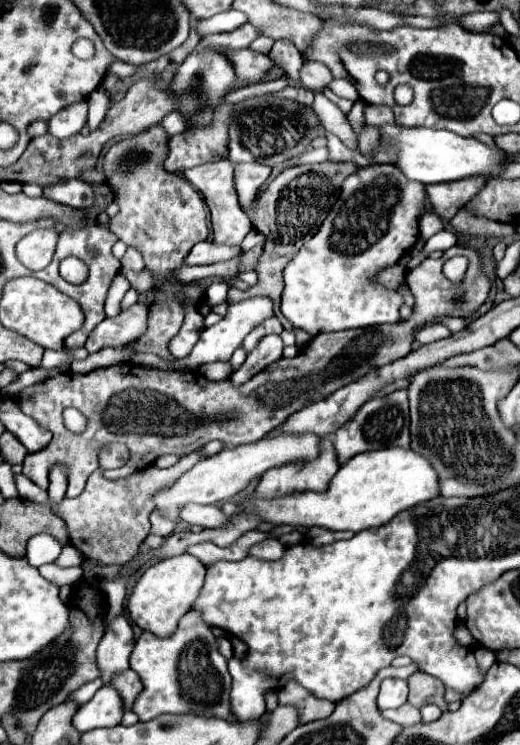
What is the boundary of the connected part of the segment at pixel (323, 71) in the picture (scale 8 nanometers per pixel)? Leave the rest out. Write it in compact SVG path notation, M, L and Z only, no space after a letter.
M307 60L307 62L303 62L303 66L299 70L299 78L301 78L301 84L309 90L323 90L333 80L333 74L323 62Z

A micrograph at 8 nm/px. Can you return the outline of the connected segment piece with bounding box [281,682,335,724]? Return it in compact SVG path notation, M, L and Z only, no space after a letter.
M287 682L281 688L281 702L291 702L291 706L297 710L299 724L307 724L307 722L313 722L319 718L327 718L335 710L333 702L315 698L311 692L307 692L297 682Z

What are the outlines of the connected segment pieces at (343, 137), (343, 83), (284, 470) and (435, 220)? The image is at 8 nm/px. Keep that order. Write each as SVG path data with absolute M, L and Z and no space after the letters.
M315 92L313 110L319 116L319 120L327 132L335 134L349 150L357 152L357 134L353 132L347 116L333 102L329 102L321 92Z
M333 80L331 86L329 86L329 90L333 90L333 92L335 92L337 96L341 96L341 98L359 100L359 94L357 94L357 90L351 86L349 80Z
M323 438L315 460L289 462L287 466L267 470L255 488L255 496L277 498L295 490L325 490L337 470L339 460L335 458L335 448L329 438Z
M429 212L429 214L421 216L419 228L421 228L421 238L429 240L433 234L437 234L437 232L441 232L445 228L445 222L439 220L439 216L435 216L433 212Z

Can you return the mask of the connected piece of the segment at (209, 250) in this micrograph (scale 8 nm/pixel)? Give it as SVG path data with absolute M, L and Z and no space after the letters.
M199 242L199 244L195 244L195 248L185 258L185 264L189 264L189 266L193 266L193 264L215 264L215 262L235 258L239 254L241 254L239 246L225 246L225 244L215 244L215 242L211 242L211 244Z

